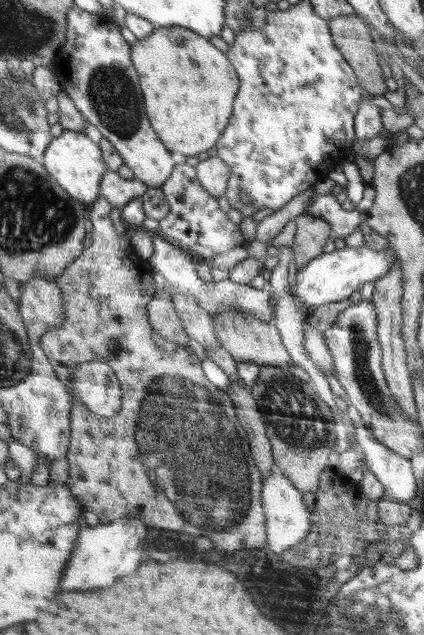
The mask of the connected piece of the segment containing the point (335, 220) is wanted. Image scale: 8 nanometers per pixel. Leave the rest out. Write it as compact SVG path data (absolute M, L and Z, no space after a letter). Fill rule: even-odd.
M331 193L317 196L305 208L303 214L313 215L325 220L331 226L332 235L335 238L340 237L342 239L349 236L349 234L353 234L363 222L363 218L361 218L362 212L357 211L356 208L348 211L348 209L339 204Z

